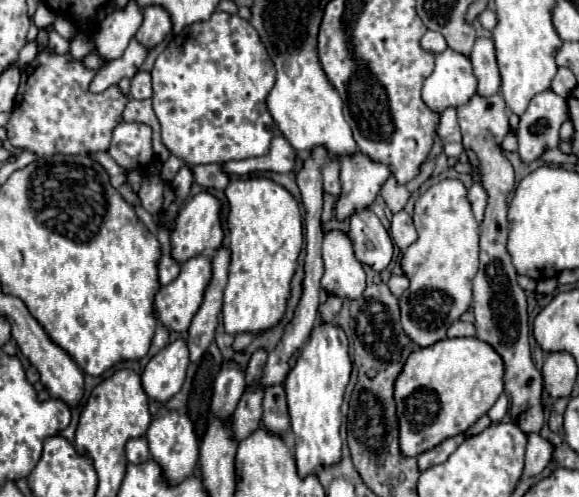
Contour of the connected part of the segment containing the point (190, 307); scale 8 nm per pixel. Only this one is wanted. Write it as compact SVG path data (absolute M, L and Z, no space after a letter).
M197 256L187 260L185 264L181 264L181 272L179 276L167 284L161 286L159 292L155 294L155 318L167 328L167 330L175 330L175 332L187 332L193 316L197 314L201 302L203 302L203 292L209 284L211 278L211 262L205 256Z

